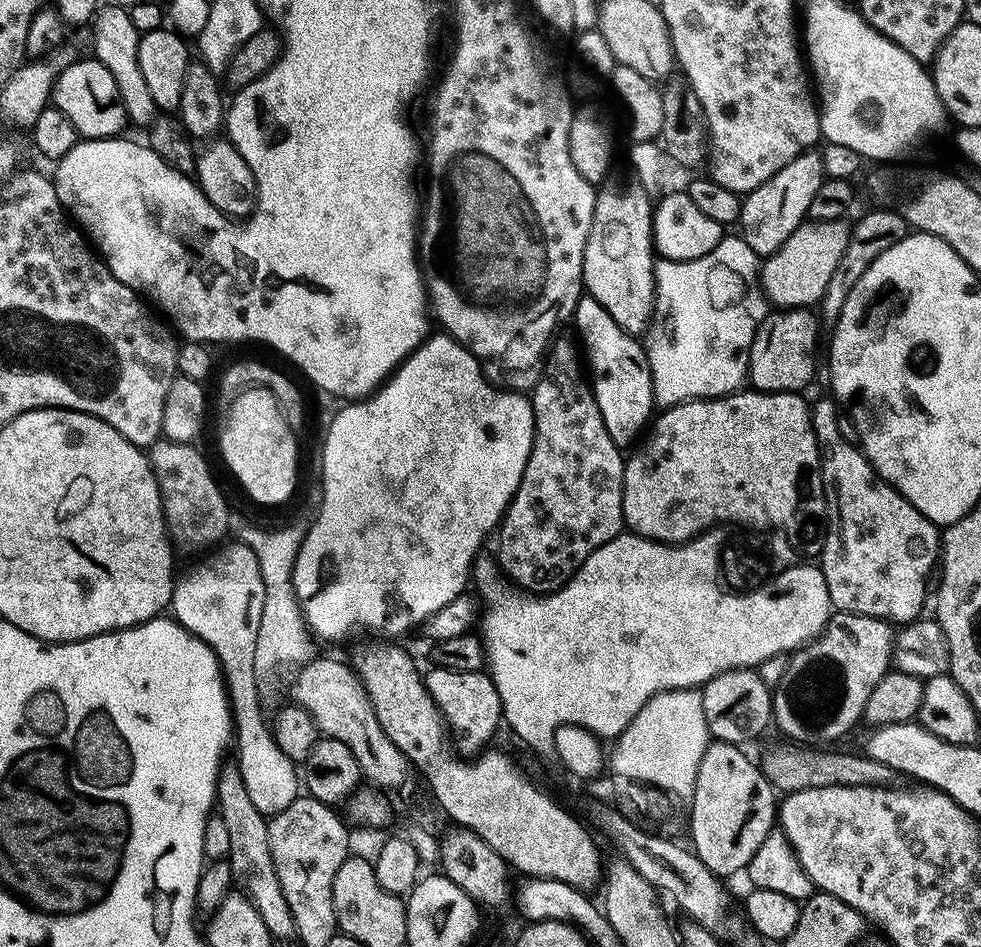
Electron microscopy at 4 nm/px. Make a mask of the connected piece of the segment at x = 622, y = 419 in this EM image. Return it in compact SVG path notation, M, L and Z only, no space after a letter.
M587 294L581 295L576 304L575 324L580 331L578 340L582 345L587 367L590 369L592 393L598 402L598 410L602 410L606 434L610 434L615 444L627 446L632 439L635 441L649 427L654 416L652 408L654 409L656 404L656 395L645 345L641 341L639 344L636 341L639 339L633 333L618 326L618 322L610 318L602 302Z

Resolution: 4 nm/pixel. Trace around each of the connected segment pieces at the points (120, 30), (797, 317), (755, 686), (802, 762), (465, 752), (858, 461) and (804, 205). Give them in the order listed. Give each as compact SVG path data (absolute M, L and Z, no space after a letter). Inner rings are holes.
M105 3L103 7L101 7L100 11L96 13L94 19L91 21L90 29L92 28L92 46L90 42L90 48L92 51L92 48L94 51L95 59L100 60L102 62L102 66L106 66L106 70L110 70L110 74L114 74L114 82L118 86L118 94L122 98L122 102L124 103L124 109L126 110L126 114L128 115L129 121L134 125L136 124L142 124L142 126L148 126L152 119L157 115L158 109L156 106L156 103L154 102L154 98L150 98L150 89L146 87L146 78L142 78L142 70L138 66L138 42L140 41L140 37L142 33L140 33L139 30L134 26L134 22L130 22L130 14L128 13L128 8L122 6L122 8L119 8L116 4L108 4Z
M811 307L781 308L769 311L754 334L754 342L748 351L748 380L758 392L800 392L812 380L816 372L816 347L820 344L821 321Z
M728 668L707 680L699 692L708 734L712 740L748 746L755 736L767 730L768 724L770 728L773 723L772 689L766 686L766 682L762 682L756 668Z
M783 742L773 752L764 757L759 757L758 763L764 777L777 793L787 794L798 790L810 790L822 786L870 786L871 784L883 784L885 786L893 783L898 774L886 762L878 762L867 754L860 756L856 752L820 752L824 750L813 750L808 746L793 746L791 743Z
M433 667L431 673L423 677L425 687L428 689L429 695L439 705L440 714L446 721L447 727L453 732L457 732L455 751L461 757L472 758L477 755L487 745L488 736L492 736L496 732L496 727L501 727L502 713L500 711L500 699L498 698L498 690L494 686L491 676L487 671L474 672L456 672L450 669L442 669Z
M855 443L840 444L837 448L825 447L822 452L823 459L820 462L820 477L824 483L824 495L826 497L826 531L824 533L824 549L821 550L818 557L818 567L824 581L826 590L832 599L833 609L841 612L852 612L855 616L873 616L879 620L887 620L896 626L903 626L912 623L921 615L924 608L924 587L928 584L928 575L933 575L934 569L938 564L938 557L942 547L942 536L938 531L937 525L927 520L915 506L908 501L902 493L891 484L886 483L875 470L872 469L872 463L865 458L863 452Z
M809 150L794 158L794 162L782 166L778 174L743 197L738 232L757 258L772 256L780 249L782 242L786 242L786 238L790 238L790 234L805 223L814 194L817 194L825 179L823 159L815 151Z

